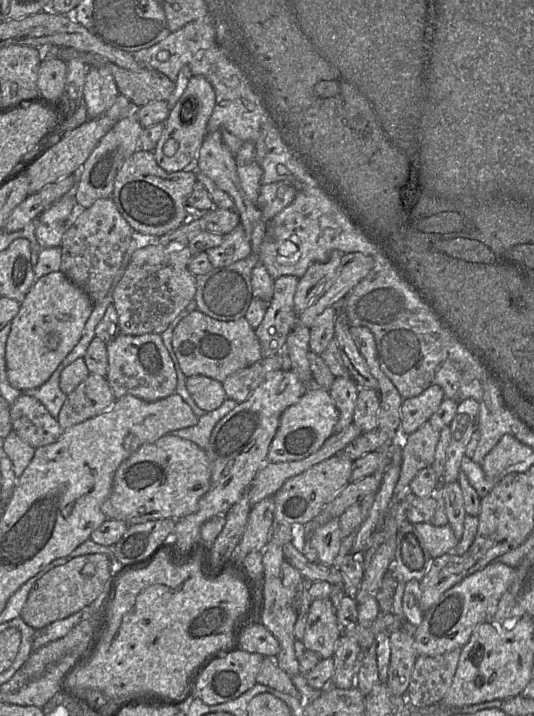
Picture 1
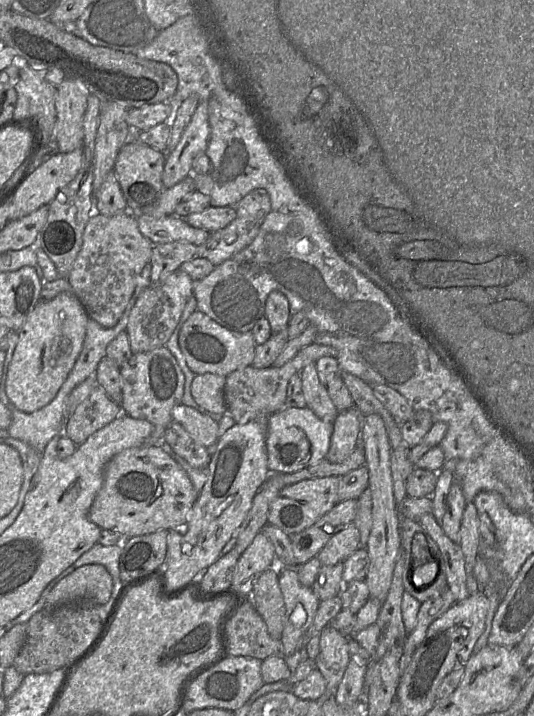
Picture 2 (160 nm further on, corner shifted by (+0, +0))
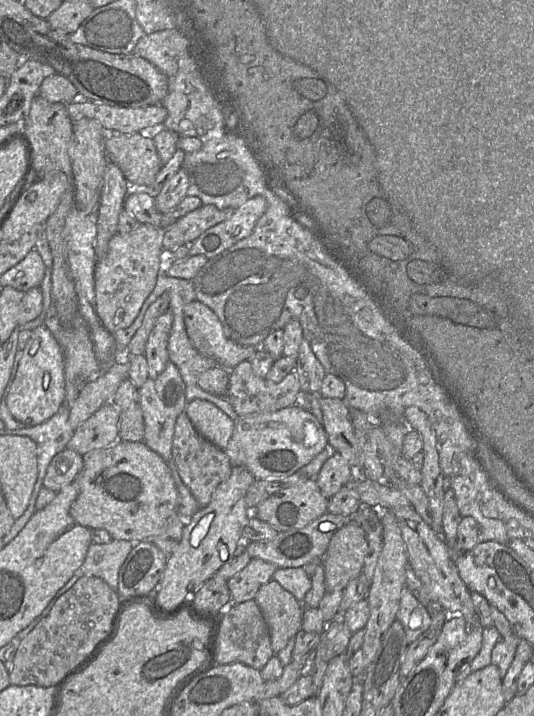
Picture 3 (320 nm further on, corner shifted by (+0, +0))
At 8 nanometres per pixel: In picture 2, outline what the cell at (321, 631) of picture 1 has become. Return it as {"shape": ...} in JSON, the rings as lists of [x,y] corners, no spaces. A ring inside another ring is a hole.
{"shape":[[[330,625],[319,633],[319,637],[315,666],[326,681],[327,695],[334,695],[351,659],[348,640]]]}

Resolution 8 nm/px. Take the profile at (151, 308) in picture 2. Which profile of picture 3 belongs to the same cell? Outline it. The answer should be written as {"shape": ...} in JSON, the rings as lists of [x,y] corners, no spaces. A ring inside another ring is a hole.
{"shape":[[[167,309],[156,321],[145,346],[149,378],[156,378],[166,368],[169,360],[168,339],[173,323],[173,312]]]}

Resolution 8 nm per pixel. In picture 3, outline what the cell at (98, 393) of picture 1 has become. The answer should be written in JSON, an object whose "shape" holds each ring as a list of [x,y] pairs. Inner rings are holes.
{"shape":[[[106,403],[74,430],[66,448],[85,455],[109,447],[119,440],[119,422],[117,407]]]}

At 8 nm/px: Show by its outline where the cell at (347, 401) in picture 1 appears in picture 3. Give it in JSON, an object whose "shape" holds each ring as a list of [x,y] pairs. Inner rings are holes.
{"shape":[[[334,451],[322,466],[316,480],[321,494],[331,499],[356,474],[355,468],[339,452]]]}

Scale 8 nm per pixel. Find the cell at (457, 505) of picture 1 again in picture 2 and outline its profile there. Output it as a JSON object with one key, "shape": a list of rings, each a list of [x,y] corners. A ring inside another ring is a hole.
{"shape":[[[467,502],[465,505],[459,536],[459,546],[465,558],[467,587],[471,595],[481,590],[474,576],[474,567],[481,544],[481,535],[479,532],[478,511],[472,502]]]}

